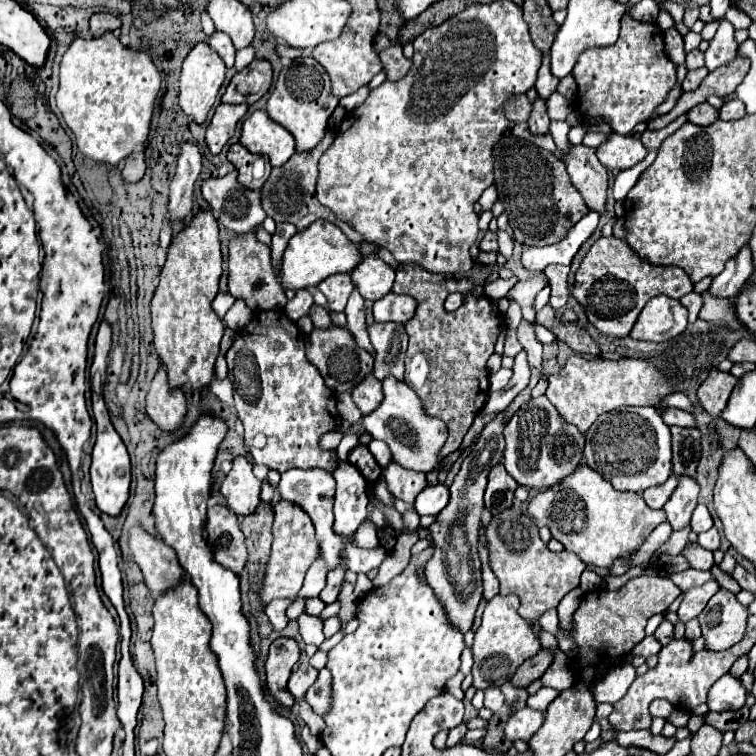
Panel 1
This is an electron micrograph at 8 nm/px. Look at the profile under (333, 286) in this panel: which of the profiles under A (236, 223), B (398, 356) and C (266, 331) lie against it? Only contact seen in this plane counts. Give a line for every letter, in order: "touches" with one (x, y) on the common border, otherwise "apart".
A: apart
B: apart
C: apart

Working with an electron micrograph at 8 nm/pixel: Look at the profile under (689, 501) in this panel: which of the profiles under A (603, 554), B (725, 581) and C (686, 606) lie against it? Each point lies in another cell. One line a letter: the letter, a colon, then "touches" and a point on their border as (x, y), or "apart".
A: touches (664, 513)
B: apart
C: apart

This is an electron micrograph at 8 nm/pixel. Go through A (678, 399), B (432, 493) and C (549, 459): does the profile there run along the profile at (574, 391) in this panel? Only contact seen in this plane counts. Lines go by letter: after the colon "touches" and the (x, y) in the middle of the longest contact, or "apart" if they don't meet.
A: touches (667, 396)
B: apart
C: touches (562, 416)

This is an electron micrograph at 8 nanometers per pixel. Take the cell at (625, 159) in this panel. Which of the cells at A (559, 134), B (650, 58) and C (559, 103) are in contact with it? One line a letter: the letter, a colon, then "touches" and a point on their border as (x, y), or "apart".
A: apart
B: touches (620, 134)
C: apart

